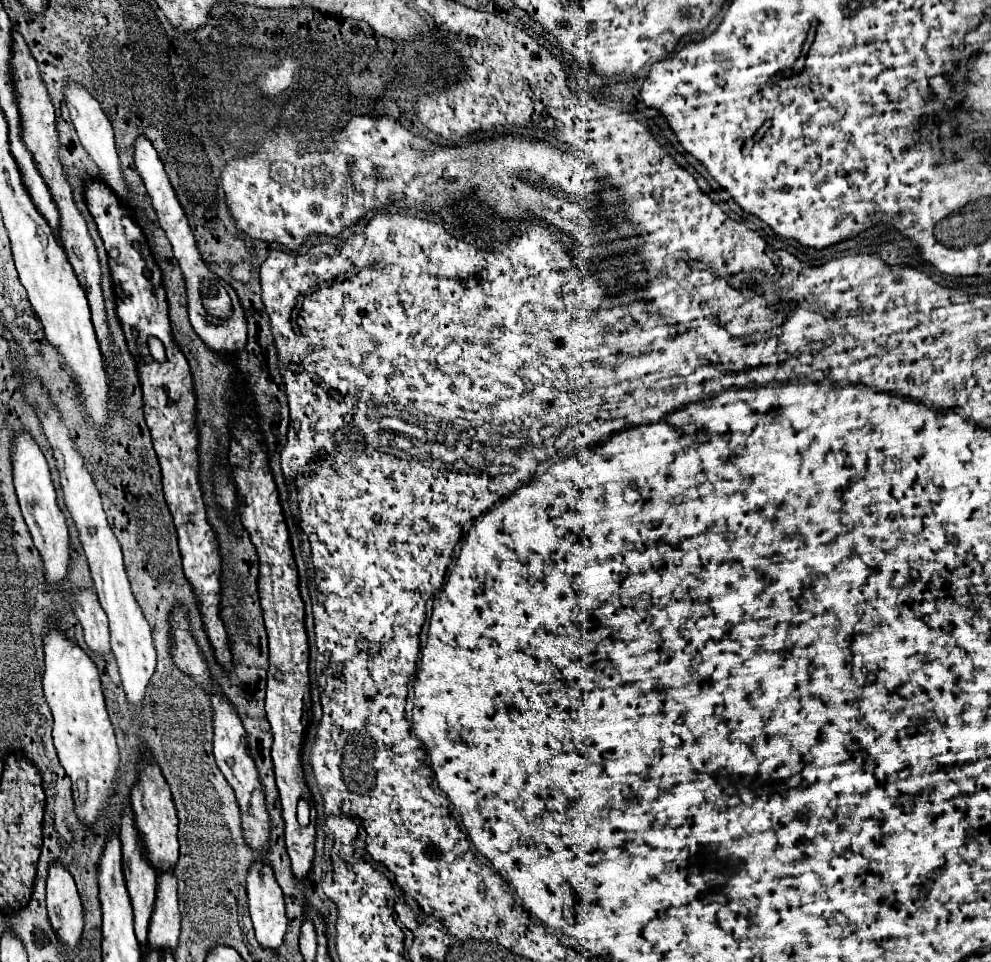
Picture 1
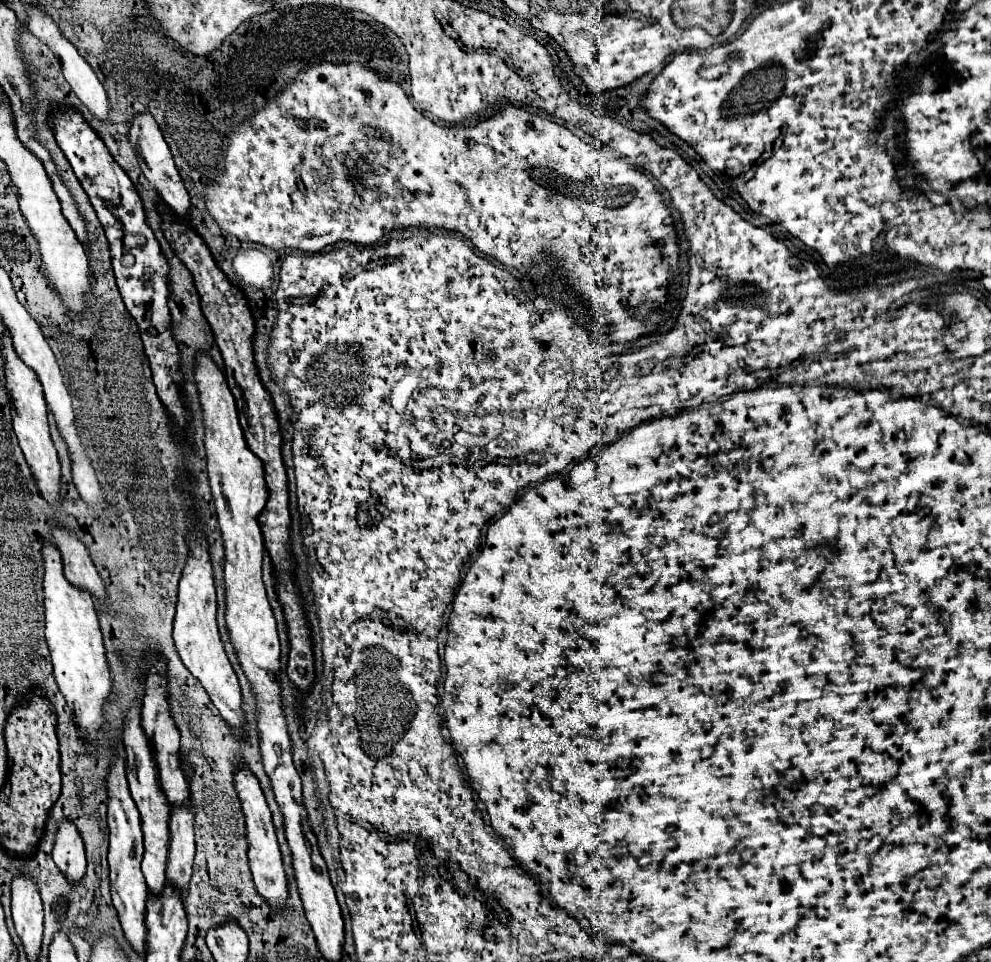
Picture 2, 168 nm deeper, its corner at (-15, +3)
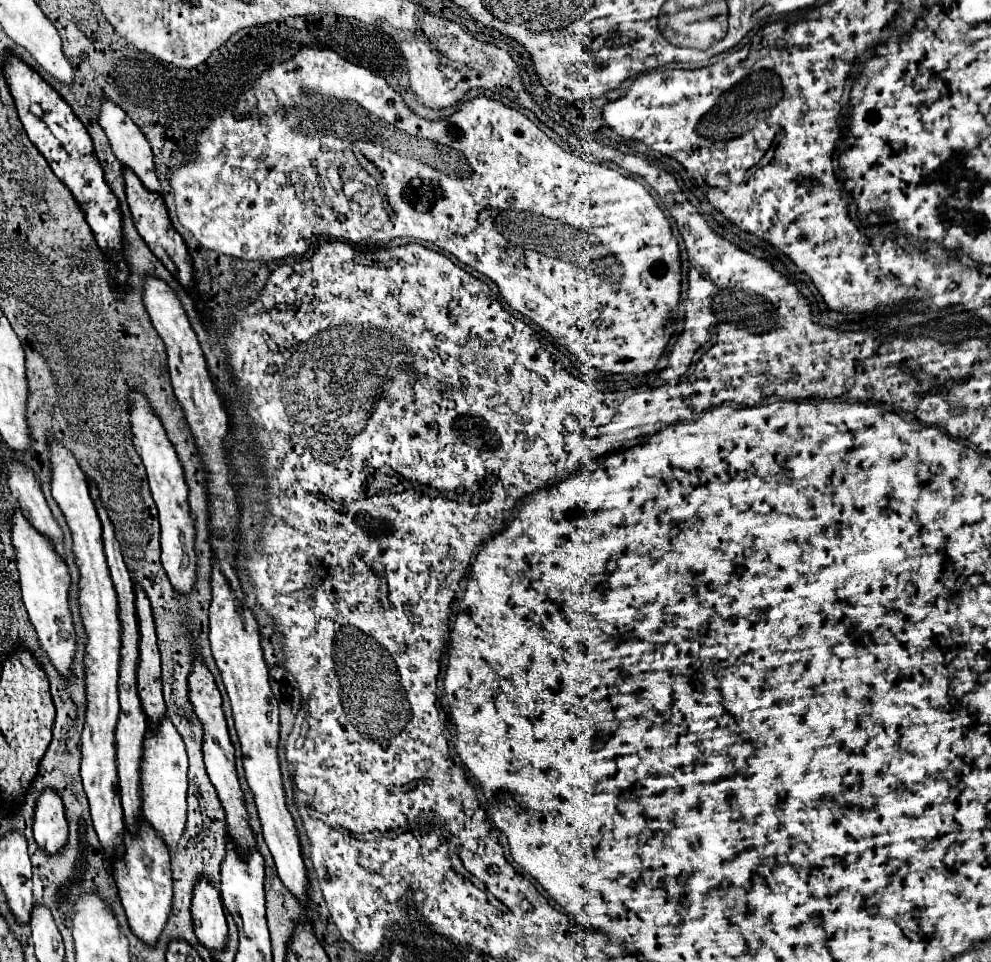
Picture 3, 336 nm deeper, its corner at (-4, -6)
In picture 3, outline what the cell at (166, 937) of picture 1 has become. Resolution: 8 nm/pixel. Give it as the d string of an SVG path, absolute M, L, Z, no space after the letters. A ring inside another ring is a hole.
M168 716L160 722L160 730L156 734L144 736L144 758L140 768L140 786L142 786L142 802L144 802L144 818L152 824L152 828L162 836L170 850L176 848L186 824L186 790L188 790L188 758L184 750L184 742L180 734L174 730Z

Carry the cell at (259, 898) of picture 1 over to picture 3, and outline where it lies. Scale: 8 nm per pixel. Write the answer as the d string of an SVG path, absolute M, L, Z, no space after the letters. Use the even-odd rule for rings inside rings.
M196 656L194 662L192 662L192 670L190 670L190 676L188 676L188 694L190 694L190 702L194 706L194 714L198 716L198 720L202 722L202 728L204 728L204 764L208 768L208 776L212 780L212 784L216 786L218 796L222 800L222 806L226 810L228 834L240 846L240 852L248 852L248 850L256 848L256 842L254 842L252 830L248 826L248 812L244 808L244 798L242 798L242 790L240 790L240 784L238 784L236 768L234 768L234 746L232 746L230 736L228 736L220 692L214 684L214 678L212 678L210 670L204 666L200 656Z

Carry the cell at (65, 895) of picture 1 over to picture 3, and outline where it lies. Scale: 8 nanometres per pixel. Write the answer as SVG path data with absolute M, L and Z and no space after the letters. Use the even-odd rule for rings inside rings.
M46 788L34 808L34 838L40 848L54 854L60 852L68 840L68 822L64 818L64 804L56 790Z

